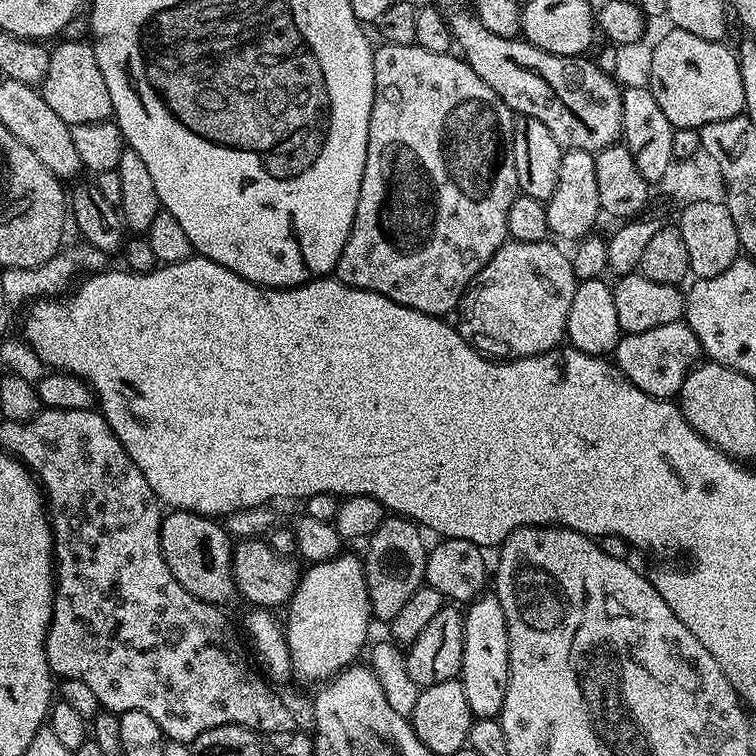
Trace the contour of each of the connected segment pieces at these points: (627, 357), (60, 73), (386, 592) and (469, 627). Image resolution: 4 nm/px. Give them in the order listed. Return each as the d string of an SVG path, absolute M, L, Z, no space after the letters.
M679 320L666 322L666 326L654 326L654 330L621 335L616 344L614 363L646 395L672 398L679 393L689 372L697 367L701 356L700 342L694 330L684 320Z
M68 38L64 42L50 51L50 67L42 85L47 105L68 125L109 119L113 115L110 90L106 90L106 78L102 78L102 69L98 67L95 47L91 43L83 44L80 38Z
M389 515L378 526L378 530L374 530L374 534L368 537L366 547L368 549L362 552L364 561L364 576L366 578L366 586L368 587L368 601L372 607L371 615L376 616L385 622L391 622L396 619L396 615L402 610L402 606L406 606L406 602L410 602L410 598L414 598L414 594L425 583L424 567L428 561L428 552L426 544L424 548L424 540L422 537L422 529L420 525L413 520L409 520L407 516Z
M481 594L467 605L464 617L462 666L459 681L466 690L473 717L491 720L499 717L508 689L508 627L502 602L494 594Z

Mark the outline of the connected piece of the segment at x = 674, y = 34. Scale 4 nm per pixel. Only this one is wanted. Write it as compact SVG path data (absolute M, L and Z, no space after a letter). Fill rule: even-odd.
M669 27L668 33L661 38L660 41L655 41L653 47L653 65L650 71L650 78L647 87L652 89L654 98L658 102L658 106L662 106L662 114L666 114L666 118L670 118L672 127L678 128L695 128L702 129L708 123L722 122L724 119L734 118L744 112L744 95L742 94L742 74L740 73L740 61L736 58L736 53L730 47L727 48L727 43L718 40L707 40L706 38L698 38L695 34L690 34L681 28Z

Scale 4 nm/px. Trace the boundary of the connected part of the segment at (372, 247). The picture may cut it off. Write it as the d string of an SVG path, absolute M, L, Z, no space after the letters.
M384 42L372 57L376 85L366 166L352 229L334 276L352 288L377 292L396 304L442 317L459 305L486 262L509 239L506 214L520 192L512 149L514 113L459 55L434 54L417 43Z

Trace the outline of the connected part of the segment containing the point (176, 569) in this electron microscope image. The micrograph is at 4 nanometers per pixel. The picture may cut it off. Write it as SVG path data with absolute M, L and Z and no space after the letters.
M172 510L160 521L160 549L166 566L170 566L170 574L174 574L194 598L202 598L207 604L224 606L231 596L237 595L232 577L233 547L234 540L228 535L227 527L211 516Z

